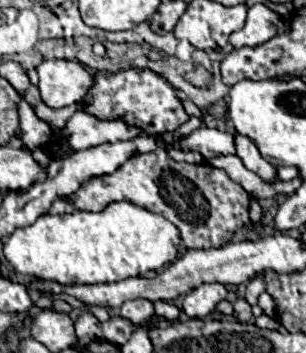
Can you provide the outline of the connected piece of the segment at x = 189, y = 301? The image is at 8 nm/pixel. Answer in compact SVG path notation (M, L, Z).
M221 283L201 285L201 287L197 287L197 289L193 289L191 293L185 295L185 299L183 299L183 313L189 315L189 317L203 319L225 297L227 297L227 289Z

